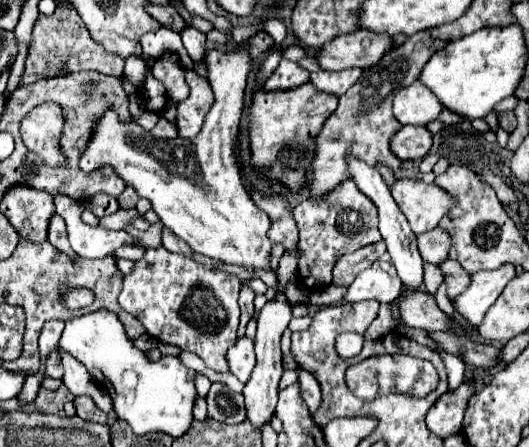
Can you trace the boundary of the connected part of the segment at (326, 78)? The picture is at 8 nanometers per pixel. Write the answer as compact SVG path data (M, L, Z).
M344 69L344 71L316 71L310 75L310 81L316 89L324 93L332 93L336 97L344 95L358 79L362 71L360 69Z

